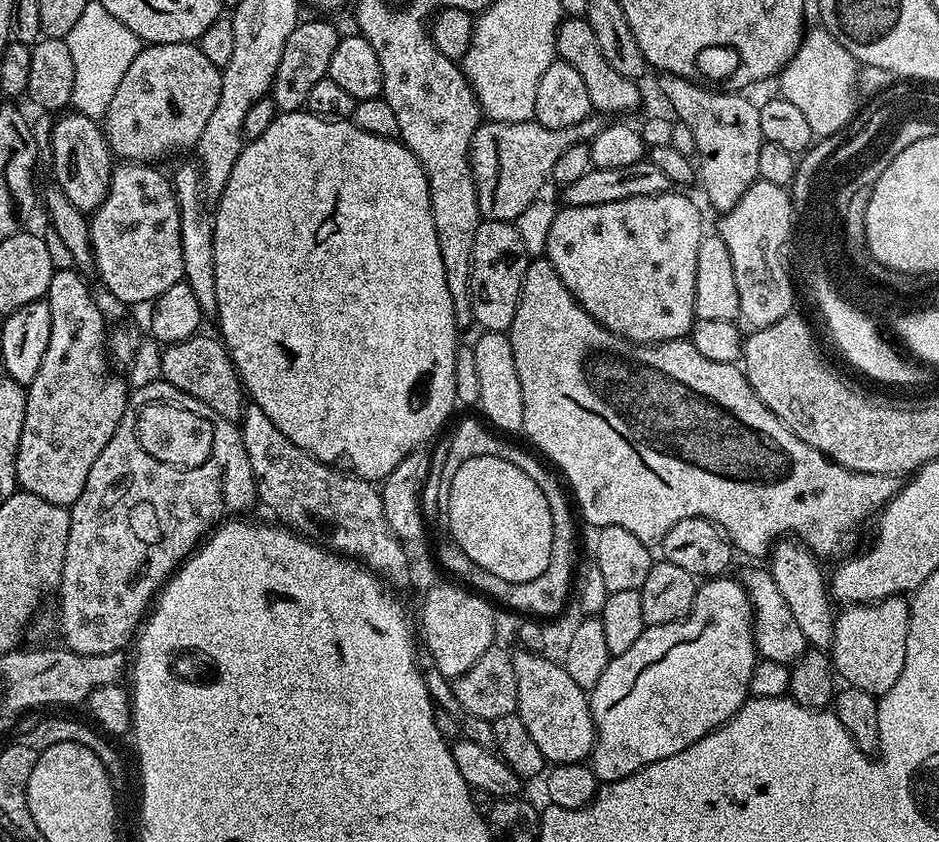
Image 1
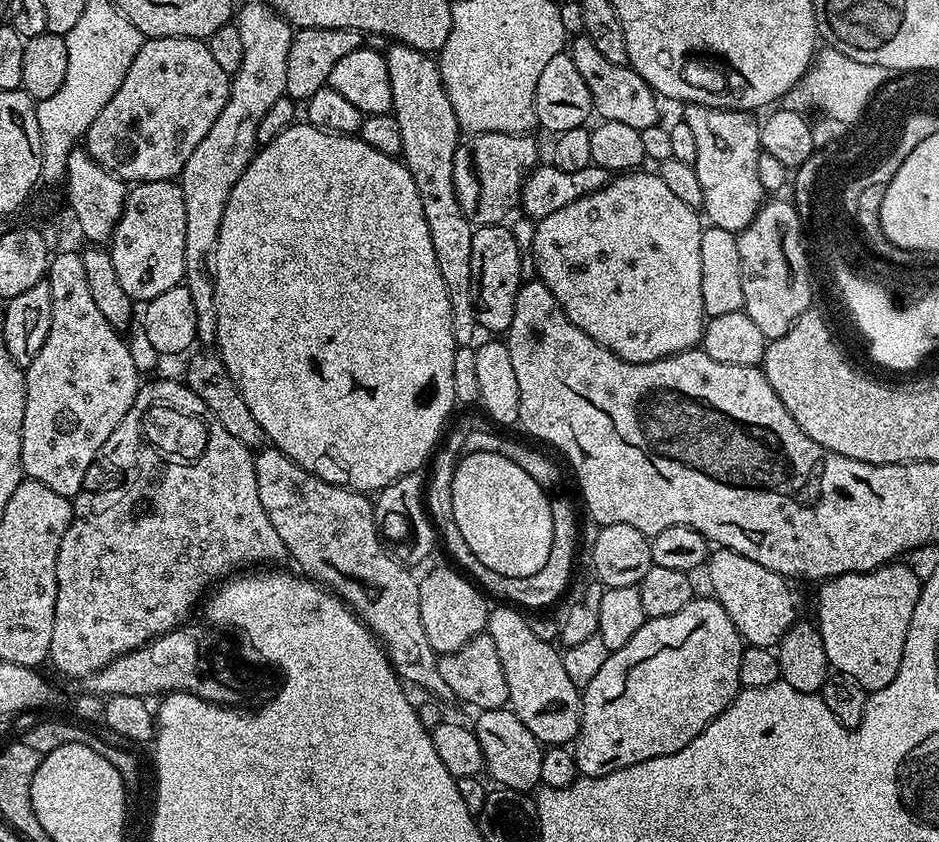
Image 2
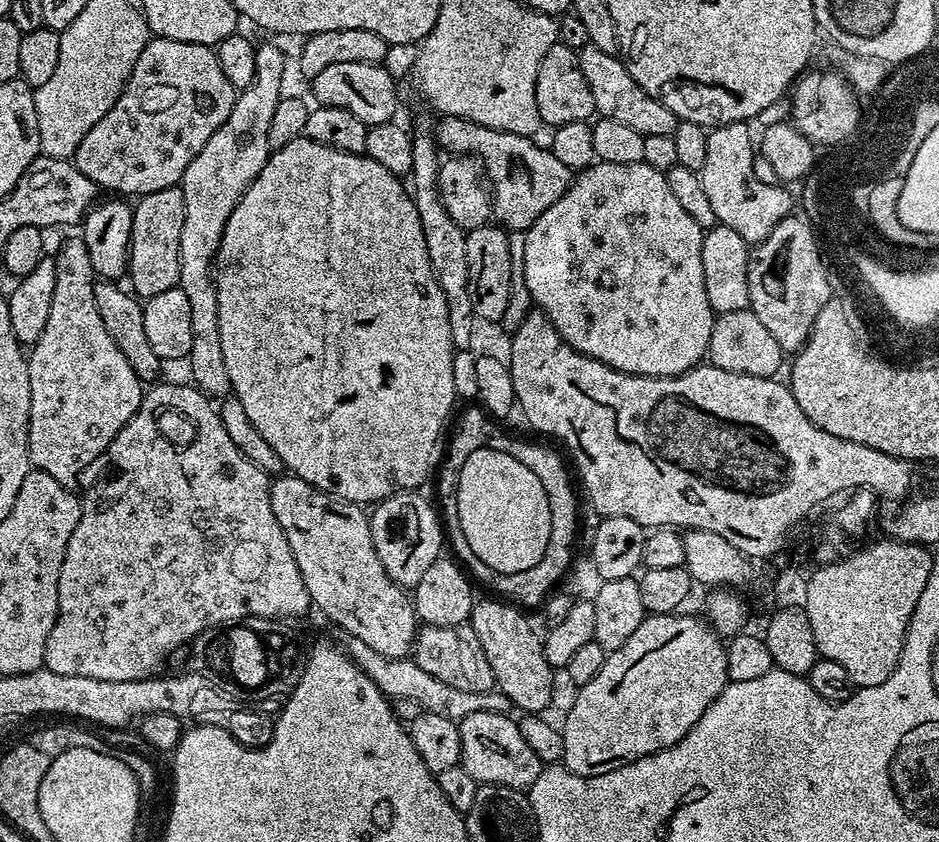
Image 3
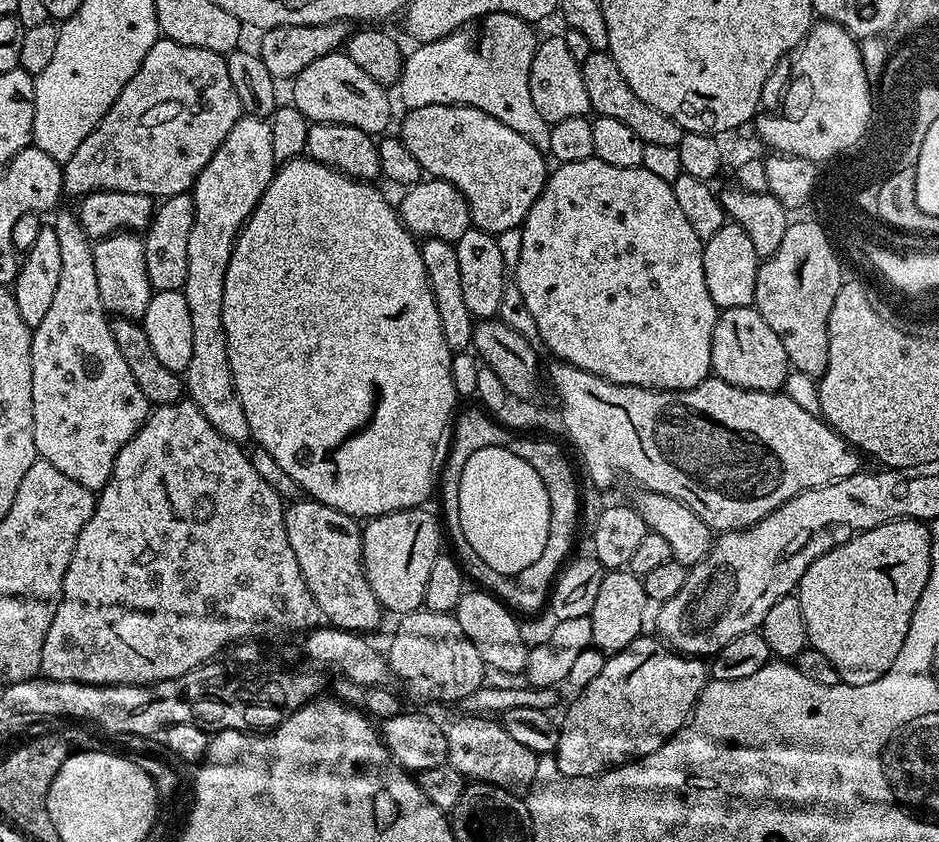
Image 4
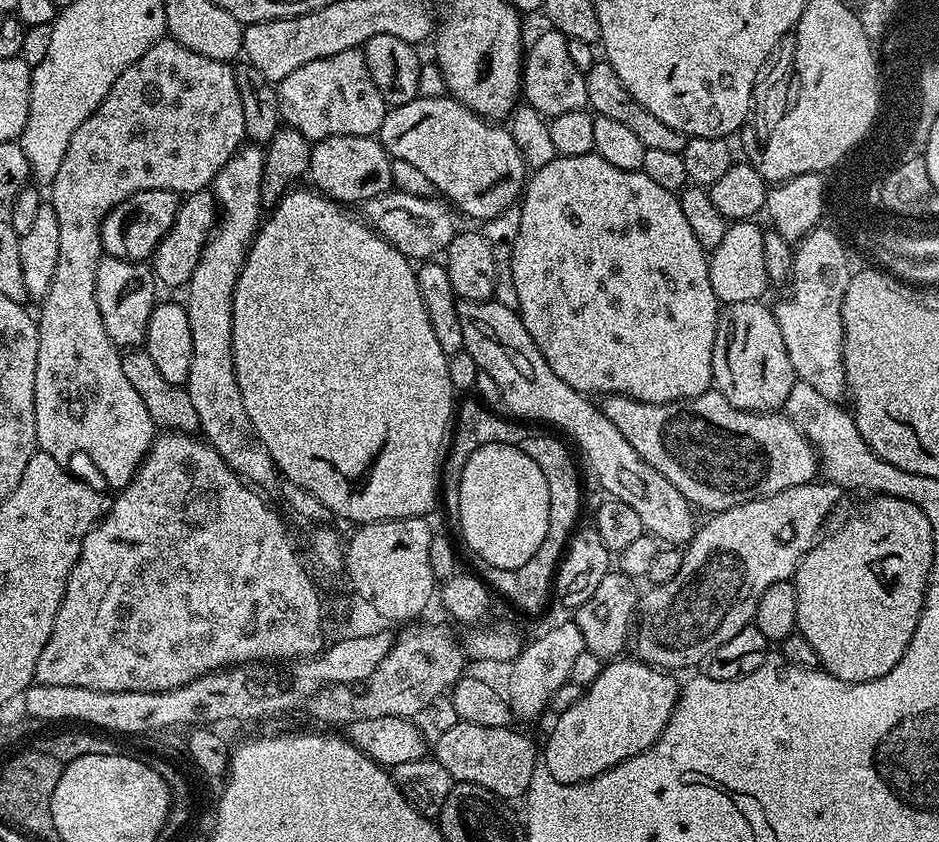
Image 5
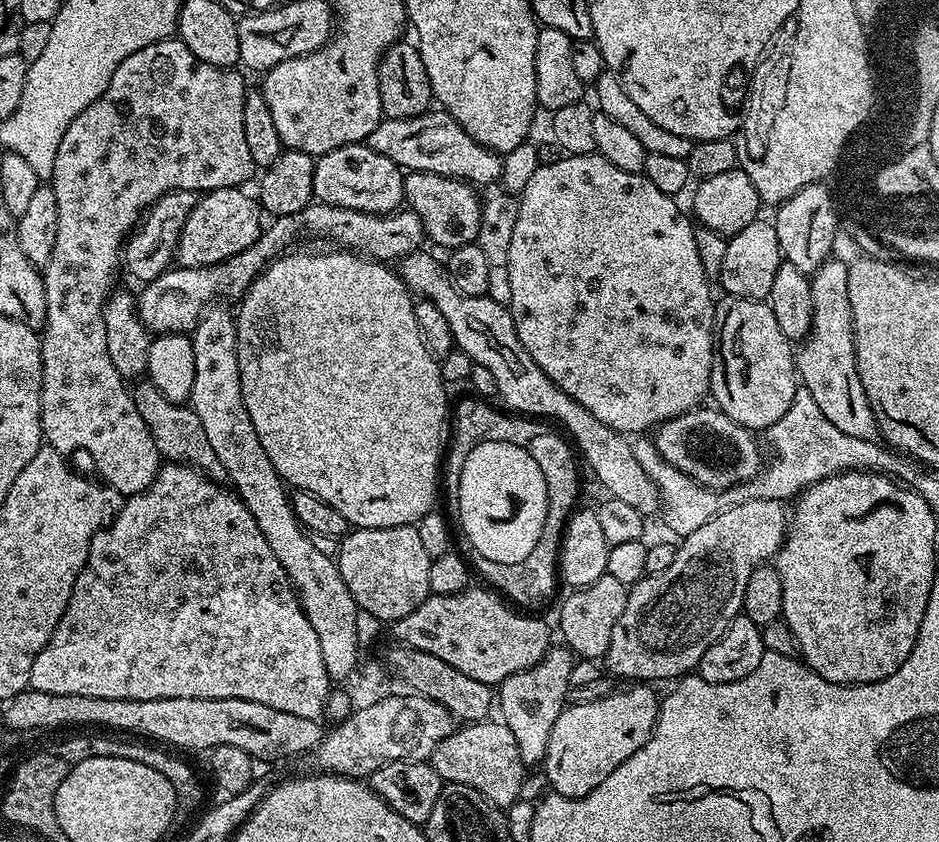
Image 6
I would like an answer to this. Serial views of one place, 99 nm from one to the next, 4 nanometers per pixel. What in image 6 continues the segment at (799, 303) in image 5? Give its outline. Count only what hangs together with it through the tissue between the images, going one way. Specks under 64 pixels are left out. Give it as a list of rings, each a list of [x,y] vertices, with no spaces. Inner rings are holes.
[[[829,258],[811,273],[814,314],[808,339],[799,345],[795,353],[799,383],[808,391],[810,398],[818,402],[818,410],[850,438],[875,441],[878,436],[874,410],[862,390],[862,378],[858,378],[858,366],[854,354],[854,322],[850,310],[848,266]]]

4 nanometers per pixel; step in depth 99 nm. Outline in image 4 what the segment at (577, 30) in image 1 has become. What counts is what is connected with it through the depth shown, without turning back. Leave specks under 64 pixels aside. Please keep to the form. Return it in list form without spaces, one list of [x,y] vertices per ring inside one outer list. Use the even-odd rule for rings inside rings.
[[[593,50],[585,60],[580,61],[580,69],[582,82],[586,85],[586,95],[590,98],[590,106],[596,116],[614,118],[618,122],[623,122],[625,126],[630,126],[630,130],[634,130],[634,134],[642,138],[644,145],[675,148],[680,145],[685,134],[684,128],[678,126],[674,118],[662,114],[662,110],[654,110],[654,106],[642,102],[642,98],[638,98],[638,94],[630,90],[630,86],[622,78],[622,70],[618,70],[614,58],[606,50]]]

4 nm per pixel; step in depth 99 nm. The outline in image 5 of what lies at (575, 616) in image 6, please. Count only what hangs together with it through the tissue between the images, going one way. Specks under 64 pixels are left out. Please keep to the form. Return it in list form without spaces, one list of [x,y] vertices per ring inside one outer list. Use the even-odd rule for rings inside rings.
[[[609,570],[606,578],[598,582],[598,587],[594,589],[594,594],[582,602],[580,608],[575,609],[574,622],[578,630],[582,630],[582,642],[584,650],[590,654],[598,654],[598,658],[605,662],[611,662],[621,655],[620,652],[624,647],[629,647],[630,633],[634,628],[634,621],[638,616],[638,601],[642,595],[641,589],[636,589],[637,581],[633,577],[627,576],[626,573],[619,570]]]

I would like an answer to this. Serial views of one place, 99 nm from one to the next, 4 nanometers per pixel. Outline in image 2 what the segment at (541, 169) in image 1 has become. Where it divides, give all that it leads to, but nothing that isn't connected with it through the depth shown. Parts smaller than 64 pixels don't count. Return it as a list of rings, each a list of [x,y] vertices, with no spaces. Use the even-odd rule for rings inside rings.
[[[478,132],[461,139],[454,154],[454,190],[458,202],[462,206],[462,214],[474,226],[486,224],[504,224],[511,214],[512,207],[519,205],[524,190],[524,180],[529,172],[537,167],[541,159],[540,152],[536,149],[535,135],[525,134],[498,134],[497,132]]]

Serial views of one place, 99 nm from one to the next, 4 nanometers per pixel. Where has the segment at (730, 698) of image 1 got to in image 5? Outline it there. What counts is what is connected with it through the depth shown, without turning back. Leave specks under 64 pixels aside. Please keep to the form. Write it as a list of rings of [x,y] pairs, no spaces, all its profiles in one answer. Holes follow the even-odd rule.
[[[617,658],[605,663],[602,674],[598,674],[598,678],[594,678],[594,682],[583,689],[578,702],[555,717],[556,725],[548,736],[548,745],[542,748],[542,762],[560,784],[585,784],[587,780],[618,766],[623,760],[642,754],[664,732],[666,722],[676,708],[681,685],[676,684],[671,671],[653,668],[643,660],[624,659]]]

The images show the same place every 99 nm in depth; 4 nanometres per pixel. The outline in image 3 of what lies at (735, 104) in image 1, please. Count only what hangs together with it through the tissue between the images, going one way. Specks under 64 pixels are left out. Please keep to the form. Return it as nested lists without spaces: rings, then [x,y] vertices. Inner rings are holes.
[[[722,124],[708,134],[706,162],[699,174],[702,187],[714,209],[717,224],[730,226],[730,230],[742,234],[749,246],[760,244],[786,217],[793,215],[792,196],[783,183],[767,184],[754,174],[754,136],[748,133],[749,125]]]

